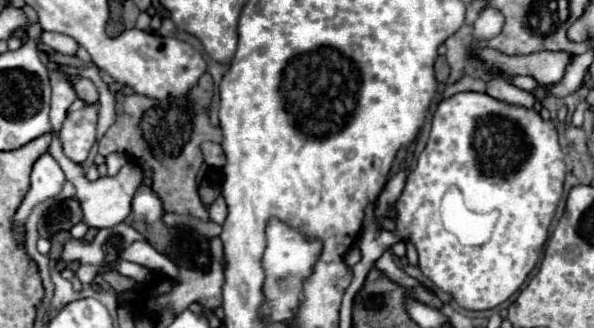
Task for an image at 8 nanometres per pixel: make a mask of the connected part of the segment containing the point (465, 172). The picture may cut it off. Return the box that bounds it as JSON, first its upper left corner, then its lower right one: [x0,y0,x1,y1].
[395,92,565,310]

